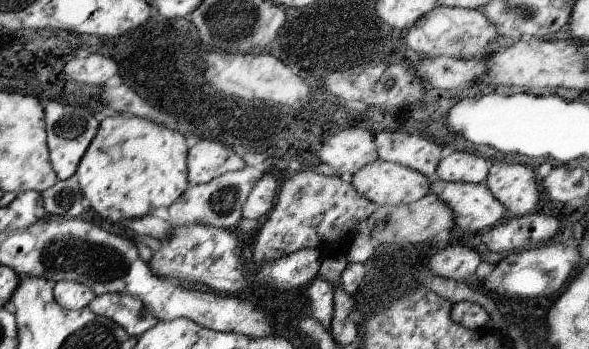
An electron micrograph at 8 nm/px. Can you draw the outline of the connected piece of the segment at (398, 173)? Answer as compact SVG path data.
M374 160L372 164L362 166L352 178L350 184L356 190L356 194L360 194L362 198L366 198L368 202L374 202L378 208L380 206L398 206L398 204L412 204L420 198L424 198L430 192L430 178L410 170L406 166L394 164L394 162L386 162L386 160Z

